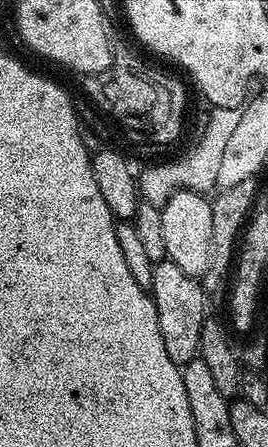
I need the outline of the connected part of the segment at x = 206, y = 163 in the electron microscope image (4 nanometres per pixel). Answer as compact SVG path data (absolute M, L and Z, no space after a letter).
M212 108L208 121L204 124L204 133L200 141L192 148L192 153L177 164L156 164L138 176L140 195L147 203L164 205L170 197L181 189L204 190L210 182L215 181L218 174L218 162L222 162L222 154L226 150L226 142L230 142L230 134L238 127L242 119L240 108Z

